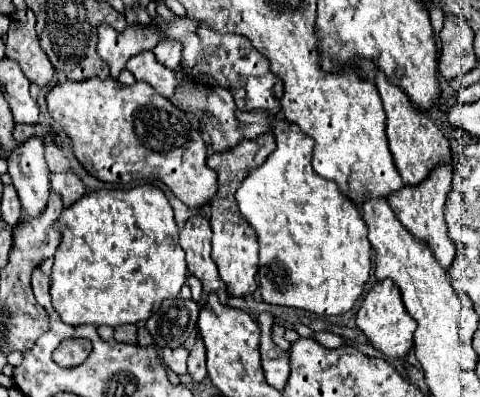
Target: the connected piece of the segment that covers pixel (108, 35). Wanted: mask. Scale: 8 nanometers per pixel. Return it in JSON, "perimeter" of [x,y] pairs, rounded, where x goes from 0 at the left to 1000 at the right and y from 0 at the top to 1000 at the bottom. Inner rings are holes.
{"perimeter":[[[210,63],[206,68],[206,108],[202,108],[202,134],[215,154],[227,159],[231,169],[231,194],[244,199],[248,184],[260,174],[260,159],[269,144],[319,123],[331,108],[327,78],[310,68],[285,68],[269,63],[260,78],[244,83],[231,63]]]}

